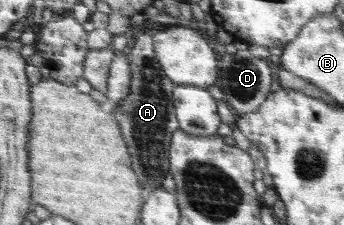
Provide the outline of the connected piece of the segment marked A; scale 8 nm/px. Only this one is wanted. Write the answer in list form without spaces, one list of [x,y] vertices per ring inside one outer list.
[[[141,34],[131,42],[131,65],[133,68],[131,95],[115,109],[125,139],[132,152],[133,167],[140,176],[144,194],[147,196],[158,187],[170,171],[169,150],[174,131],[180,129],[173,105],[173,83],[163,73],[153,50],[151,35]]]

